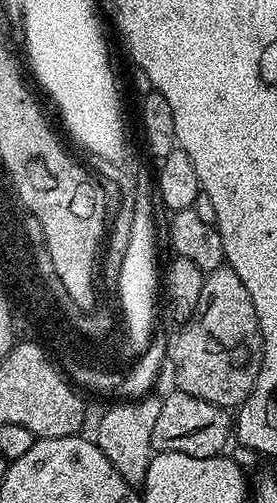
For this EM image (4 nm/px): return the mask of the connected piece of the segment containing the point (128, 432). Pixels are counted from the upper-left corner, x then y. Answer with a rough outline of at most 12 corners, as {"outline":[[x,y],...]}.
{"outline":[[159,395],[116,402],[94,439],[133,486],[154,455]]}

